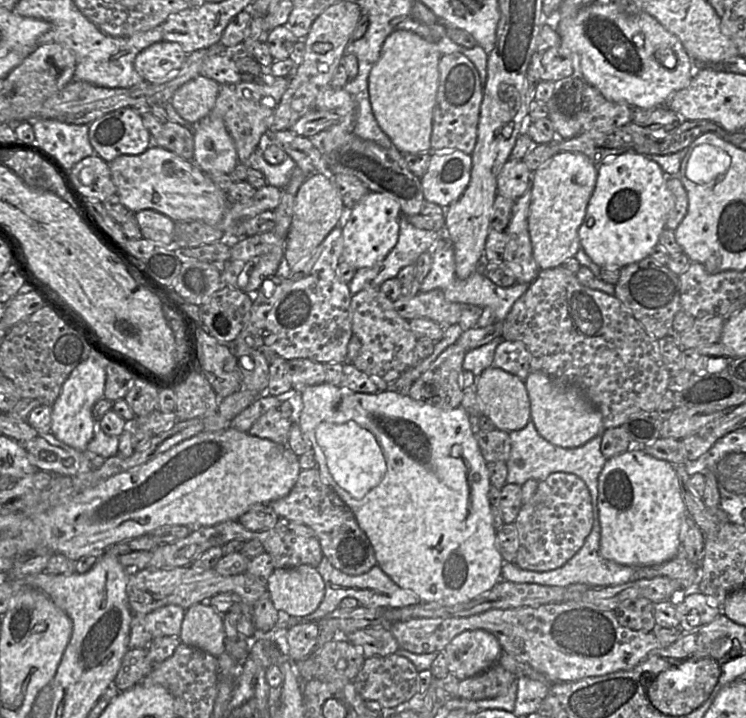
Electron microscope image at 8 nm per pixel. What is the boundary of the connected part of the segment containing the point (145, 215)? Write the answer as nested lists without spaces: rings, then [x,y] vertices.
[[[145,209],[135,213],[142,238],[162,246],[172,246],[175,222],[155,210]]]

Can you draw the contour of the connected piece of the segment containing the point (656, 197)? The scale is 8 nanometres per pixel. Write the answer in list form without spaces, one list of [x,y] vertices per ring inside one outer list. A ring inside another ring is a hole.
[[[626,152],[597,167],[596,186],[579,228],[580,244],[601,268],[621,269],[651,256],[674,209],[674,197],[667,187],[668,176],[645,155]]]

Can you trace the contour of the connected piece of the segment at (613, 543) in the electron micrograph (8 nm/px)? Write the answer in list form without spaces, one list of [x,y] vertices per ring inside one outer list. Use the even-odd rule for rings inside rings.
[[[633,444],[632,449],[608,459],[598,477],[599,554],[607,560],[631,567],[655,566],[675,558],[681,551],[680,525],[687,513],[672,464],[650,456],[642,447]]]

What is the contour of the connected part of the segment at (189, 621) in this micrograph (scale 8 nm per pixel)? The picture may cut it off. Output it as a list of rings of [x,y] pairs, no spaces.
[[[208,602],[186,609],[180,633],[181,643],[218,657],[226,652],[225,640],[223,616]]]

